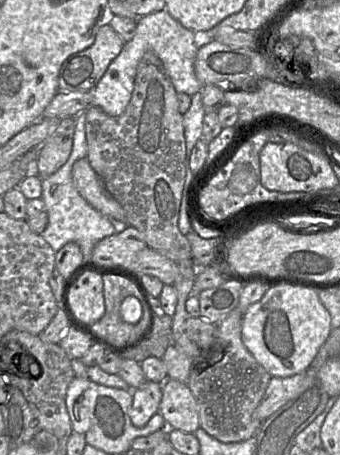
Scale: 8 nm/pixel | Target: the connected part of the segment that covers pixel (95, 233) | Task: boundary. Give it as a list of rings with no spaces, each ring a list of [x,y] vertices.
[[[85,111],[75,117],[75,133],[73,147],[67,162],[54,174],[42,179],[42,197],[45,211],[48,214],[48,225],[41,234],[43,239],[51,246],[53,251],[58,252],[68,242],[79,245],[83,254],[83,261],[92,259],[95,245],[102,239],[114,235],[113,227],[109,217],[94,209],[77,191],[72,177],[74,163],[87,157],[87,140],[85,133]]]

